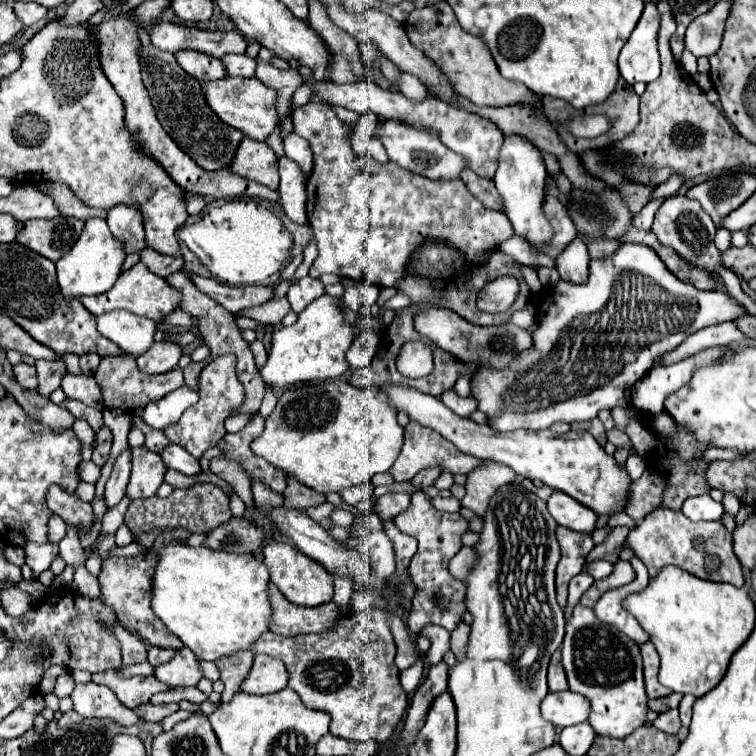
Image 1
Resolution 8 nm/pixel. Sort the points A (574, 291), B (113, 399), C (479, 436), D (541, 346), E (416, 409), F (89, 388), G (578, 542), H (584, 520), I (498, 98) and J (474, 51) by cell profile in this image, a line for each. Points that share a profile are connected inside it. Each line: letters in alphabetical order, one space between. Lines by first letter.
A D
B
C E
F
G
H
I J

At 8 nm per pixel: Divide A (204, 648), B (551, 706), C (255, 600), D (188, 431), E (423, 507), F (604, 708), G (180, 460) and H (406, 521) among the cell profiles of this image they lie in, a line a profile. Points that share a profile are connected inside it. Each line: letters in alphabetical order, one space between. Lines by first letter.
A C
B
D
E H
F
G

